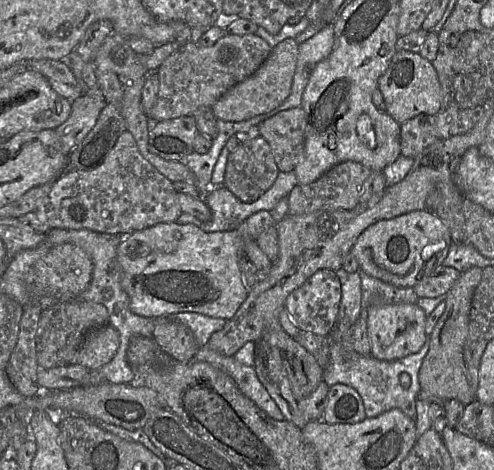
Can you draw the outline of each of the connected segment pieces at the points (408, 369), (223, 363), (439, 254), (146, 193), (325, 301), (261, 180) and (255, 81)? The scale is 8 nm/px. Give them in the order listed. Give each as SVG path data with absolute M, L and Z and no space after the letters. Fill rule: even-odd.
M427 335L424 345L417 353L393 361L381 361L372 356L360 356L355 352L351 355L347 354L341 343L330 341L330 359L324 368L322 380L328 387L334 384L345 384L354 388L362 398L367 418L397 408L415 420L416 399L421 390L418 374L429 347L430 336ZM402 373L409 374L411 378L408 388L403 388L400 384L399 377Z
M207 345L199 347L193 360L207 362L219 368L228 374L240 391L269 417L277 421L285 420L281 410L261 384L253 366L239 363L233 356L222 355Z
M424 209L372 224L358 236L350 252L366 274L397 287L412 288L442 265L451 243L447 225L436 214Z
M124 131L99 167L93 170L73 170L60 175L35 212L50 228L90 229L99 233L128 235L159 223L176 222L182 214L177 193L173 182L142 156L133 135Z
M321 269L287 296L285 309L302 332L329 336L338 318L340 301L341 284L336 272L331 269Z
M259 136L240 142L229 154L223 185L239 200L250 203L257 200L272 186L279 171L269 144L263 137Z
M287 38L274 46L267 59L254 73L231 87L212 105L211 109L216 119L229 122L243 121L278 107L291 93L298 47L294 38Z

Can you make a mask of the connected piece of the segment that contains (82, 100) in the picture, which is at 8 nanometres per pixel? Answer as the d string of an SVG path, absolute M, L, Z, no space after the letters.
M100 88L71 102L70 116L55 128L62 152L69 154L85 138L106 104Z

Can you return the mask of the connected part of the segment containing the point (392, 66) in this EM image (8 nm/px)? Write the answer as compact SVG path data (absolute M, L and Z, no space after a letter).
M397 50L377 87L384 98L385 112L400 125L419 114L436 115L443 110L443 92L436 70L419 53Z

